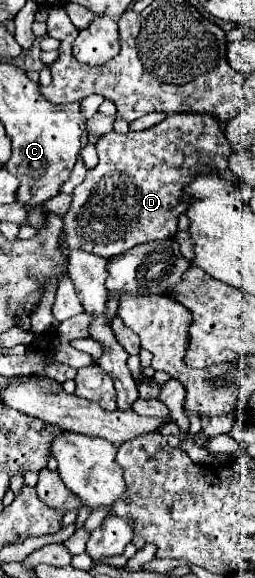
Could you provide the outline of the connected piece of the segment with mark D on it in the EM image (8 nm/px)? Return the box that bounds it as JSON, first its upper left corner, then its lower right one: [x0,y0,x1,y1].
[63,114,235,258]

